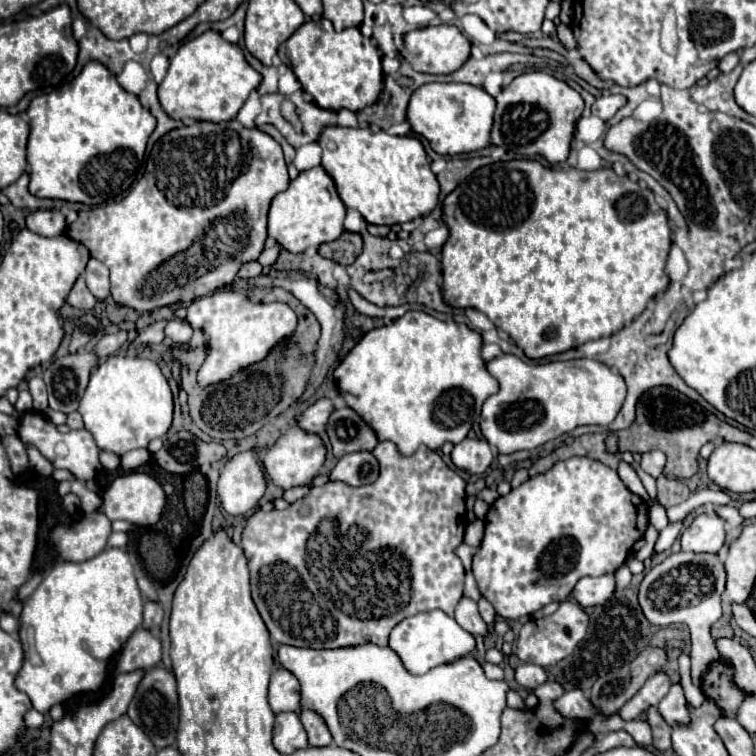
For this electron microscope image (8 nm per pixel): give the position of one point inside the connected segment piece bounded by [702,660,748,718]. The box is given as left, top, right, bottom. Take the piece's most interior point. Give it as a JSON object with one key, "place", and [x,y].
{"place":[718,684]}

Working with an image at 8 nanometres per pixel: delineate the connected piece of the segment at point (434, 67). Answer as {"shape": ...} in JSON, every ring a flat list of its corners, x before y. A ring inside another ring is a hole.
{"shape":[[448,24,426,26,412,30,404,36,404,58,418,72,450,74,458,70,468,60,468,56,470,56,470,42,456,26,448,26]]}

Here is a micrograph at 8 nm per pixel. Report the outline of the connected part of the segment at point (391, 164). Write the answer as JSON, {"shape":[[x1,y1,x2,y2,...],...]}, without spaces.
{"shape":[[328,126,320,132,322,168,334,180,346,208,358,210,368,224,402,224,434,210,440,186,422,144,412,136,390,136,372,128]]}

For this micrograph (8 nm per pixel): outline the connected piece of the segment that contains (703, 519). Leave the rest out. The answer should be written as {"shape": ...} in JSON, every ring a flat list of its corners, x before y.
{"shape":[[700,514,682,534,682,550,686,552,708,552,716,554,724,546,724,526,718,516]]}

